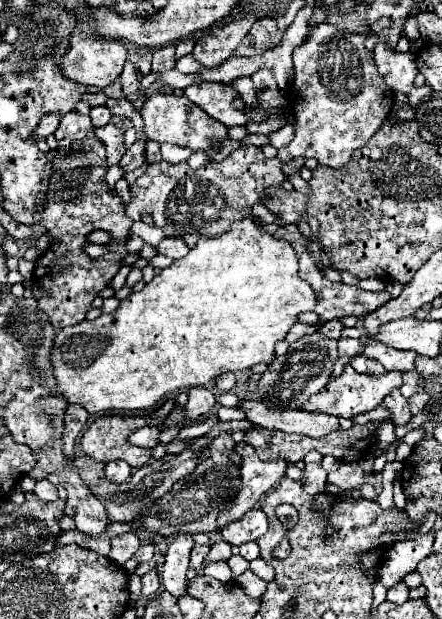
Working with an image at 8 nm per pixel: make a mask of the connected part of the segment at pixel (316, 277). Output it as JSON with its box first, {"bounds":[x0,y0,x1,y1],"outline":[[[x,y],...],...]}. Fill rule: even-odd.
{"bounds":[273,225,391,325],"outline":[[[283,225],[275,231],[273,235],[275,239],[285,239],[291,243],[291,247],[295,249],[297,253],[297,259],[299,259],[299,277],[301,279],[307,279],[307,283],[313,287],[315,295],[317,295],[317,305],[313,311],[307,311],[307,313],[301,313],[297,317],[299,323],[307,323],[307,325],[315,325],[315,323],[325,323],[329,319],[341,319],[345,315],[355,315],[355,317],[361,317],[365,313],[371,313],[375,311],[377,307],[381,307],[383,303],[387,303],[391,299],[391,295],[387,291],[365,291],[361,287],[355,287],[355,285],[345,285],[345,283],[333,283],[329,281],[323,271],[313,263],[313,255],[311,251],[307,249],[307,237],[301,235],[301,231],[297,229],[297,225]]]}

